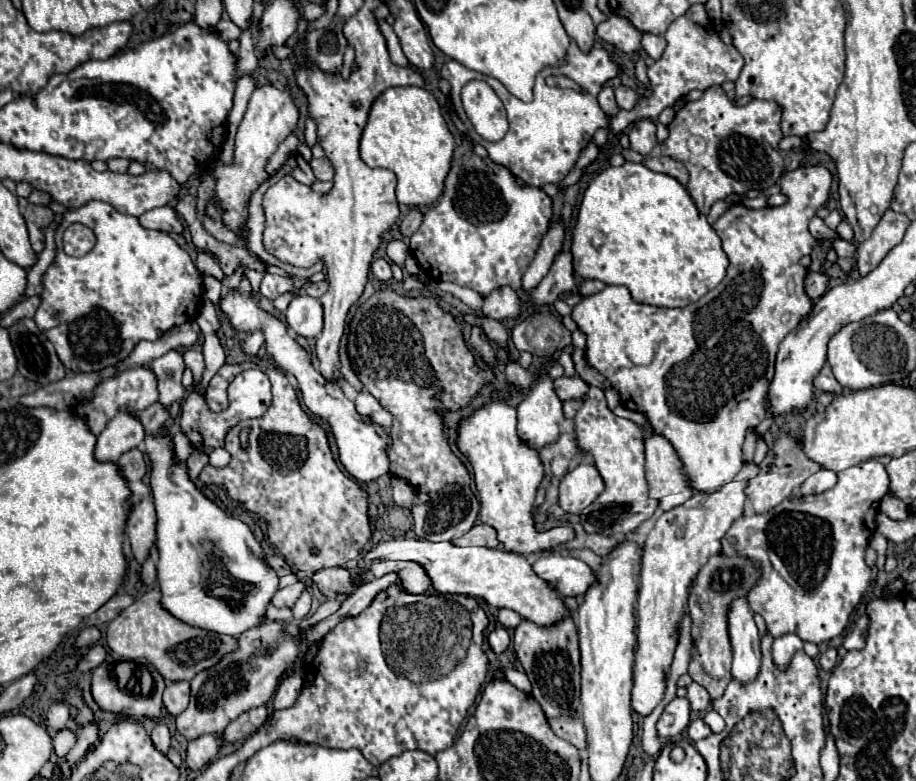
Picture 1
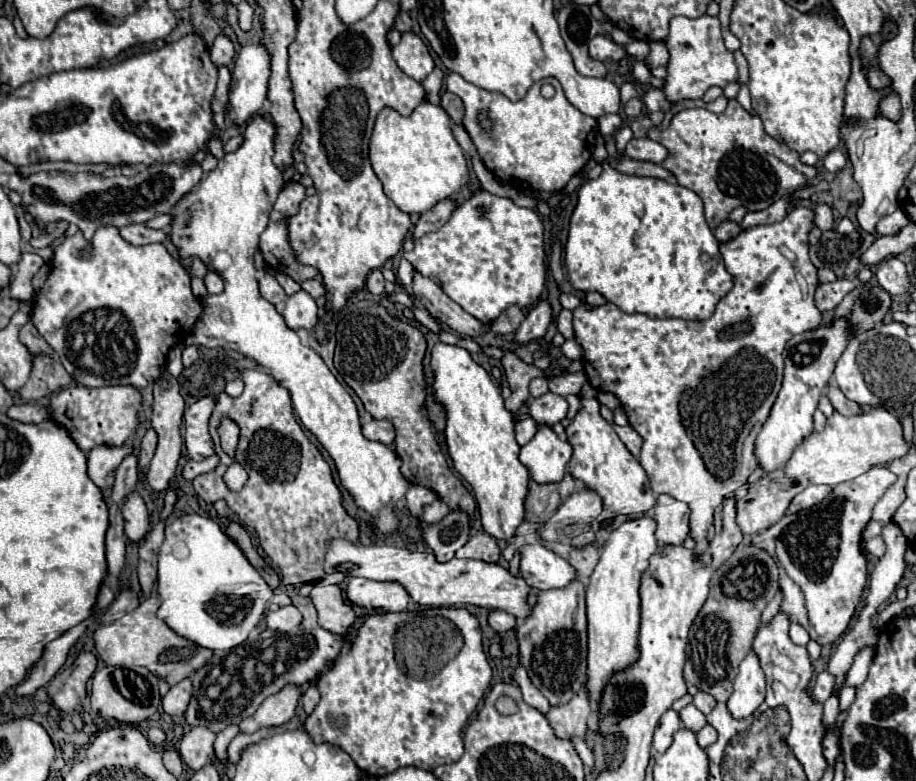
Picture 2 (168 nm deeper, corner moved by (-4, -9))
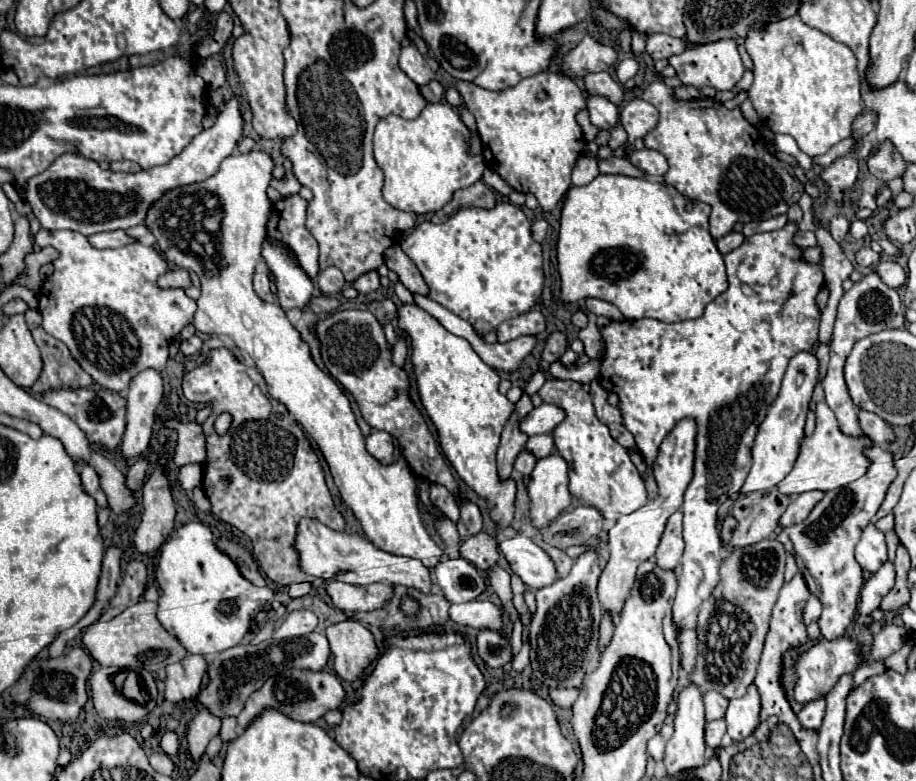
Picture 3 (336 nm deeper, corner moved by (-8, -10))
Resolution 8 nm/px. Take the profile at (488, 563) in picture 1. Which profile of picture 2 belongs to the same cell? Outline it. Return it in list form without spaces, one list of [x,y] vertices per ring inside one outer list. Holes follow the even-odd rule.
[[[334,539],[328,545],[326,573],[342,571],[348,577],[366,577],[374,581],[398,581],[410,593],[412,601],[426,607],[450,607],[450,605],[476,605],[486,609],[508,611],[516,619],[528,619],[532,615],[532,607],[528,605],[530,587],[524,579],[514,577],[508,569],[498,563],[484,563],[478,559],[450,559],[448,563],[440,563],[434,553],[408,551],[406,547],[394,545],[370,545],[364,547],[360,543],[350,543],[344,539]]]

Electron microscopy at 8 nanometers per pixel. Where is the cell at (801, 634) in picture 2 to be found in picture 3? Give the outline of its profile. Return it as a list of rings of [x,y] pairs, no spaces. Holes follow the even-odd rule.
[[[810,596],[810,600],[806,602],[806,608],[804,608],[804,622],[810,624],[812,620],[818,620],[820,618],[820,612],[822,612],[822,604],[816,596]]]

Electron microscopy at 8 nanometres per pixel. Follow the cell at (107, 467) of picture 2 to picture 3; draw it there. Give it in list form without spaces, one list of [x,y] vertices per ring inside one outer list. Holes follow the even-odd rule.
[[[86,464],[86,466],[82,468],[82,472],[80,472],[80,478],[82,478],[82,488],[84,488],[84,492],[96,500],[98,508],[106,508],[106,494],[104,494],[102,488],[100,488],[96,470]]]

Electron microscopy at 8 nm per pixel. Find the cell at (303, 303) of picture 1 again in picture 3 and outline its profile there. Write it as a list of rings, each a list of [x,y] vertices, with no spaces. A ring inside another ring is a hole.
[[[264,238],[262,260],[266,262],[270,274],[276,280],[278,304],[282,308],[306,308],[314,286],[308,274],[296,264],[296,258],[292,256],[292,252]]]

